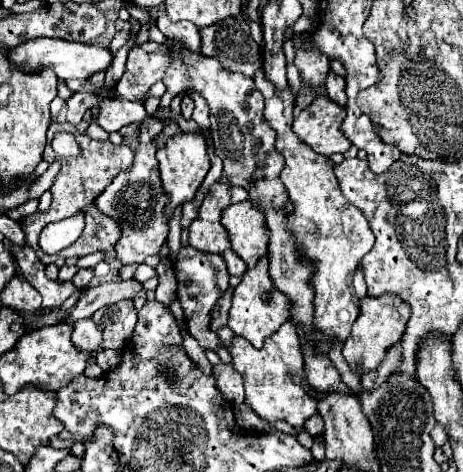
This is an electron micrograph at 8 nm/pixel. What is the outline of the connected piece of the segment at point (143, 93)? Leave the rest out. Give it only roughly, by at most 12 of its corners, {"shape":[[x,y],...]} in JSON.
{"shape":[[146,42],[128,52],[116,98],[144,104],[170,52]]}

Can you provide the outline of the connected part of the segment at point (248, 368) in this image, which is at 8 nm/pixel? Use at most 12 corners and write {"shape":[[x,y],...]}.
{"shape":[[292,322],[230,354],[246,404],[270,426],[318,412]]}

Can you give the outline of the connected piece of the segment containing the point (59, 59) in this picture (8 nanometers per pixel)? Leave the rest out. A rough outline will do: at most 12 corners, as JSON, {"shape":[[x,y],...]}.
{"shape":[[28,40],[8,58],[26,72],[52,68],[60,80],[108,70],[108,48]]}

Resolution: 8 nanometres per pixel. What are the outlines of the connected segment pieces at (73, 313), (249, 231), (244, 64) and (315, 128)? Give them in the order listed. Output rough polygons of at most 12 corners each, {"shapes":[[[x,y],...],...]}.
{"shapes":[[[136,280],[86,288],[70,310],[72,320],[92,318],[108,304],[134,300],[142,290]],[[252,202],[230,204],[222,226],[232,250],[254,268],[268,228]],[[242,16],[202,28],[202,54],[246,78],[262,50]],[[318,96],[292,128],[314,152],[352,146],[340,130],[344,108]]]}

